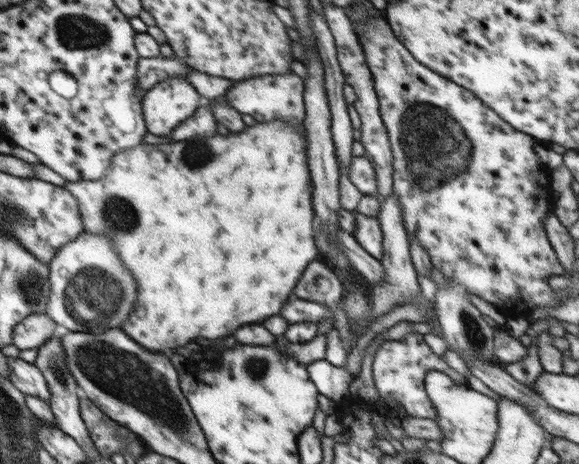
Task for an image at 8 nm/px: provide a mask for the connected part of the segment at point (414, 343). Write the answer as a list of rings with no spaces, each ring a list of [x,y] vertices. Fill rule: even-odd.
[[[409,336],[403,341],[385,341],[374,354],[372,374],[379,393],[379,399],[388,403],[397,402],[406,413],[404,416],[417,418],[438,418],[437,409],[433,406],[426,391],[426,374],[437,370],[444,372],[455,384],[467,384],[466,377],[453,370],[439,355],[433,353],[421,336]]]

